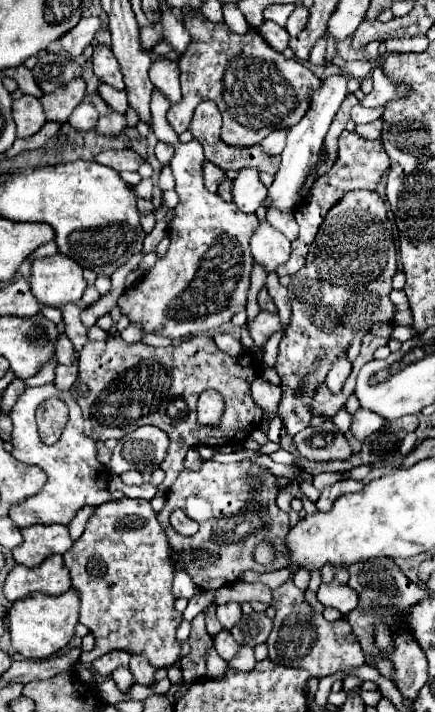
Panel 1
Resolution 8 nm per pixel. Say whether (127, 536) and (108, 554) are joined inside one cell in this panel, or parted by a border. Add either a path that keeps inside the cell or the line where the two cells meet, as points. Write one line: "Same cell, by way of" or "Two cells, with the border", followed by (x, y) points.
Same cell, by way of (128, 551)

